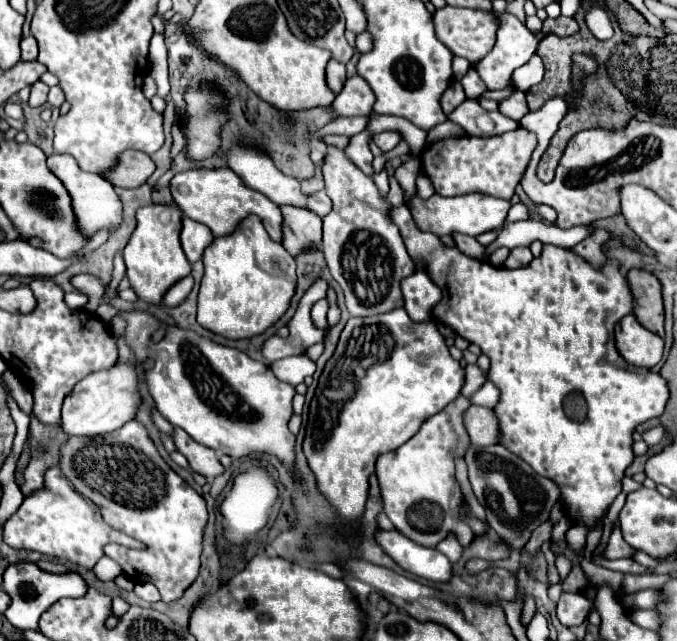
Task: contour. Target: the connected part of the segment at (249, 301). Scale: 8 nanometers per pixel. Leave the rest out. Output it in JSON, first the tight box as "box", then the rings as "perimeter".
{"box":[197,216,297,340],"perimeter":[[[249,216],[247,220],[243,220],[243,224],[239,224],[233,234],[215,238],[213,244],[203,254],[203,264],[205,264],[205,274],[199,290],[197,322],[205,330],[229,340],[245,340],[263,334],[287,312],[297,288],[293,256],[281,244],[269,240],[267,230],[263,228],[257,216]]]}

